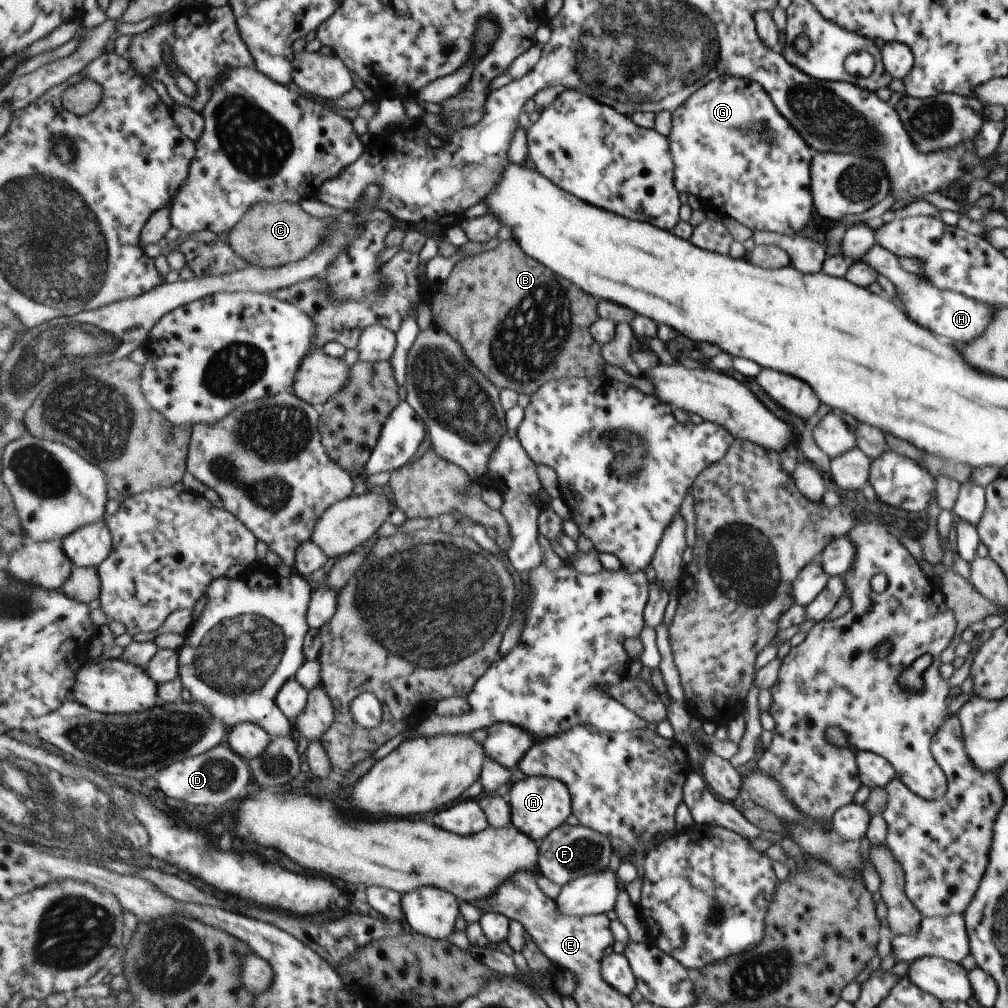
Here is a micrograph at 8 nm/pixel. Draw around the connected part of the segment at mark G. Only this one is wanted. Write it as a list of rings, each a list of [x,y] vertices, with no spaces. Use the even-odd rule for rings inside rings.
[[[719,76],[713,84],[705,84],[670,112],[667,137],[675,190],[697,196],[704,209],[733,218],[751,232],[771,231],[793,236],[809,222],[813,210],[813,199],[809,194],[811,150],[757,81]]]

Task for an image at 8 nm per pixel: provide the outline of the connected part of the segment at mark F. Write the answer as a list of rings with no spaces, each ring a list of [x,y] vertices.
[[[562,824],[539,843],[539,874],[551,879],[562,888],[585,874],[599,874],[609,868],[609,858],[613,852],[613,844],[609,837],[601,834],[587,825],[570,826]]]

